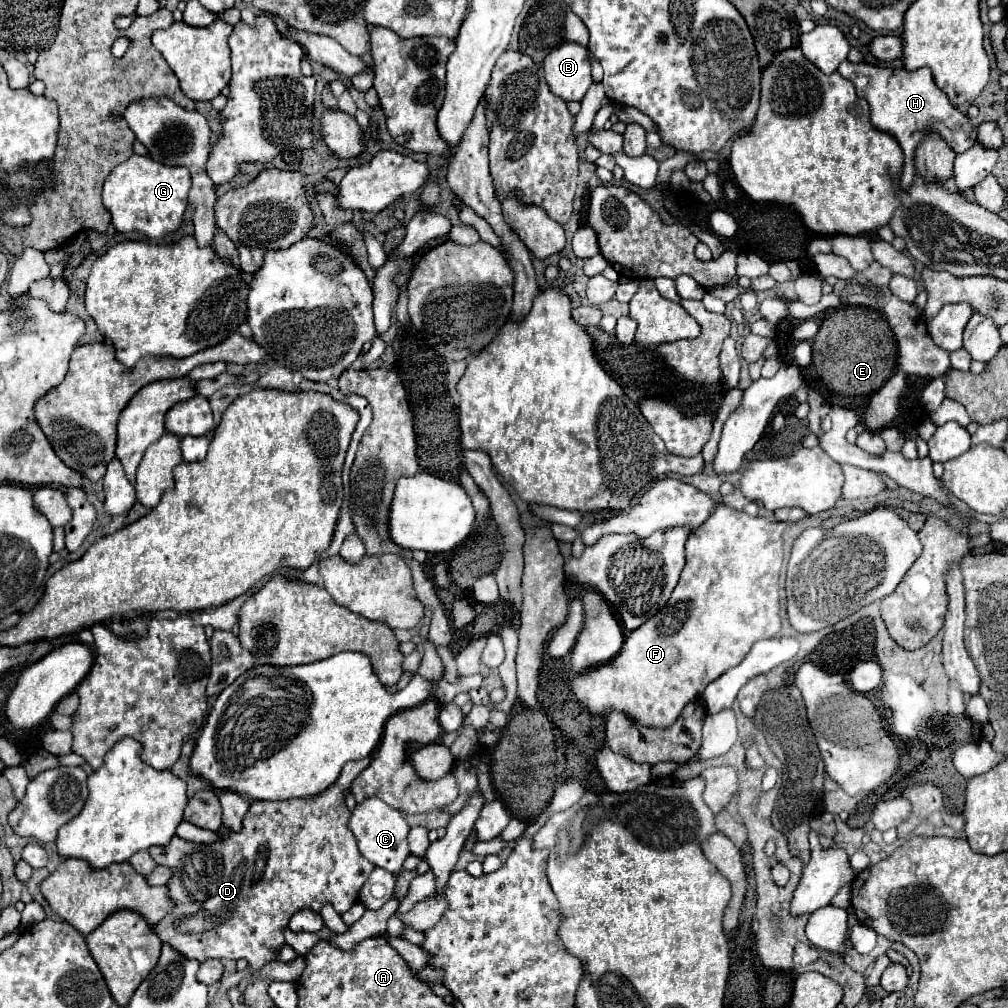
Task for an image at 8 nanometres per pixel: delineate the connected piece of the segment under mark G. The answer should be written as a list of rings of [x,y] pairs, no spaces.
[[[131,155],[119,163],[103,183],[103,205],[111,213],[111,223],[121,233],[139,231],[149,239],[163,239],[167,233],[179,229],[187,209],[187,193],[191,189],[191,175],[185,167],[163,165],[149,155]]]

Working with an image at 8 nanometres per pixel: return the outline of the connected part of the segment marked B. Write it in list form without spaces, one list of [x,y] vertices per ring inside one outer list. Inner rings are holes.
[[[579,43],[555,47],[545,57],[543,69],[551,93],[565,101],[581,101],[593,83],[587,47]]]

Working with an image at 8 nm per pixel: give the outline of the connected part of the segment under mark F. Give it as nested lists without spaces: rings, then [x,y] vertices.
[[[729,505],[717,507],[717,511],[689,535],[685,545],[687,563],[667,605],[625,639],[615,659],[595,667],[591,673],[577,675],[573,679],[575,697],[595,715],[623,709],[631,719],[647,727],[669,727],[677,719],[677,713],[683,711],[685,703],[701,695],[701,691],[729,667],[737,665],[753,643],[777,637],[781,629],[777,579],[783,561],[783,527],[785,523],[749,517]]]

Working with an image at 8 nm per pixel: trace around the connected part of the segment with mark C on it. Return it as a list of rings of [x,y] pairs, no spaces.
[[[365,799],[363,803],[359,803],[355,807],[355,811],[349,819],[349,827],[357,837],[359,851],[363,857],[367,857],[373,865],[377,865],[389,873],[403,871],[403,863],[411,853],[409,853],[409,845],[407,845],[409,825],[399,811],[395,811],[381,799]]]

